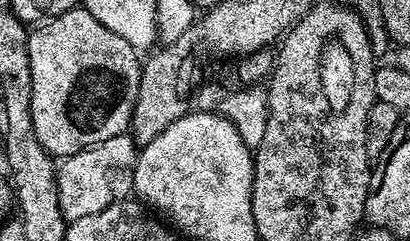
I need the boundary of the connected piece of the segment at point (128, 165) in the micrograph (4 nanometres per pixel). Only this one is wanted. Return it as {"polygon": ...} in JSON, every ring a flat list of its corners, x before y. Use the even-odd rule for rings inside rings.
{"polygon":[[124,133,64,159,57,166,57,195,65,219,91,216,95,212,103,212,103,208,111,204,128,199,133,194,133,173,138,153,138,143]]}

